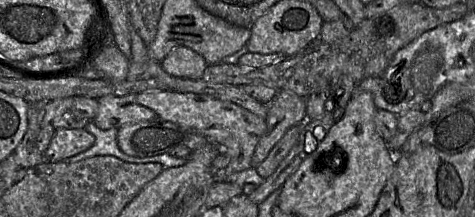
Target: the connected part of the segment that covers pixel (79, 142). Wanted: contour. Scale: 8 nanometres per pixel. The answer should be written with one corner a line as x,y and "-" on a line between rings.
55,129
49,146
43,153
48,162
58,162
89,149
95,137
83,129

